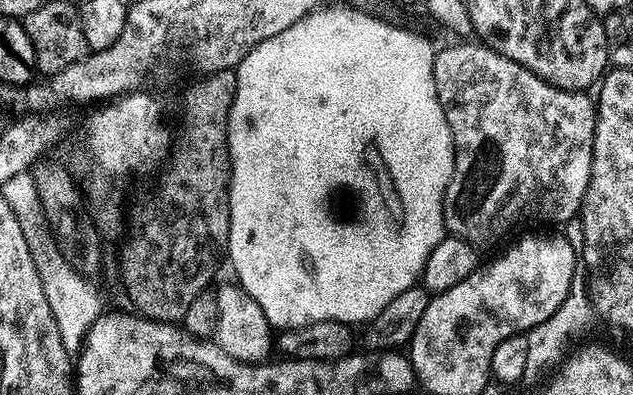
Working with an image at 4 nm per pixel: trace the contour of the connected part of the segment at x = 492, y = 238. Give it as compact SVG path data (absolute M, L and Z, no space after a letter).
M453 41L450 47L436 52L433 57L433 72L435 73L435 93L439 97L439 105L443 105L443 113L447 117L447 125L451 129L453 138L453 152L455 165L453 176L445 190L443 201L443 217L445 230L454 239L467 241L478 249L489 247L497 243L516 223L524 219L538 219L541 223L569 223L581 214L581 206L585 201L587 185L591 181L591 161L593 160L593 146L595 145L595 129L597 128L597 105L584 91L569 91L556 87L546 79L541 79L531 73L523 65L503 57L495 49L486 47L480 41Z

